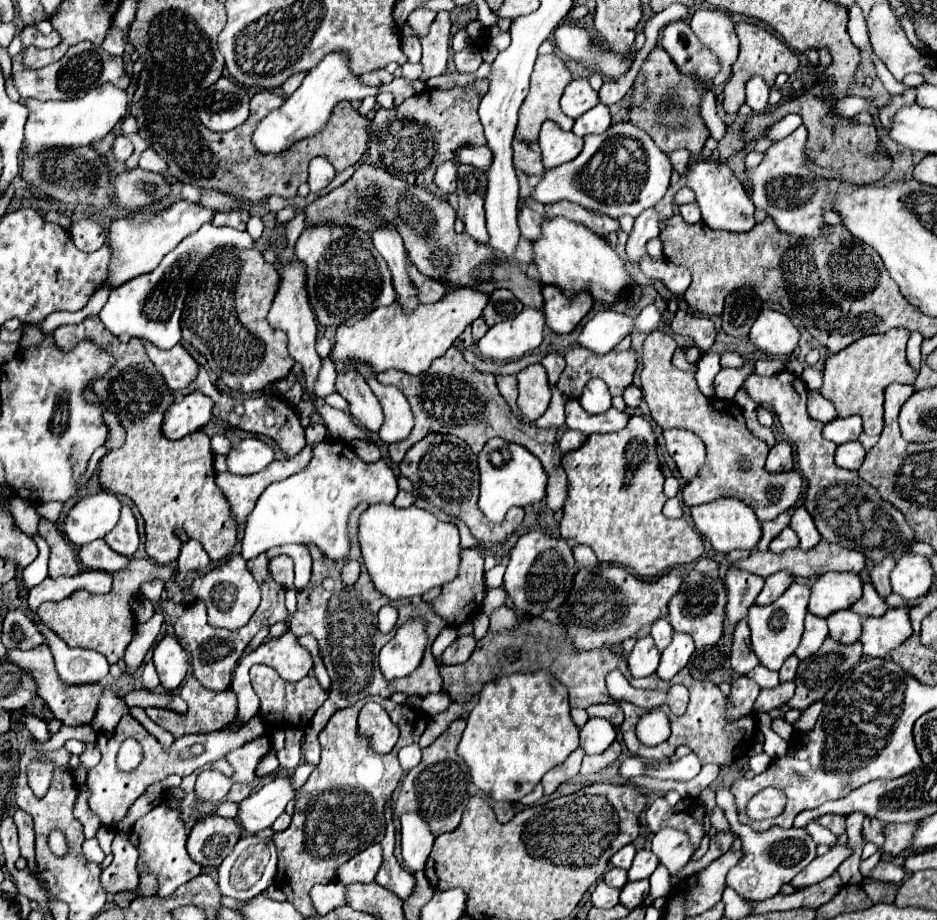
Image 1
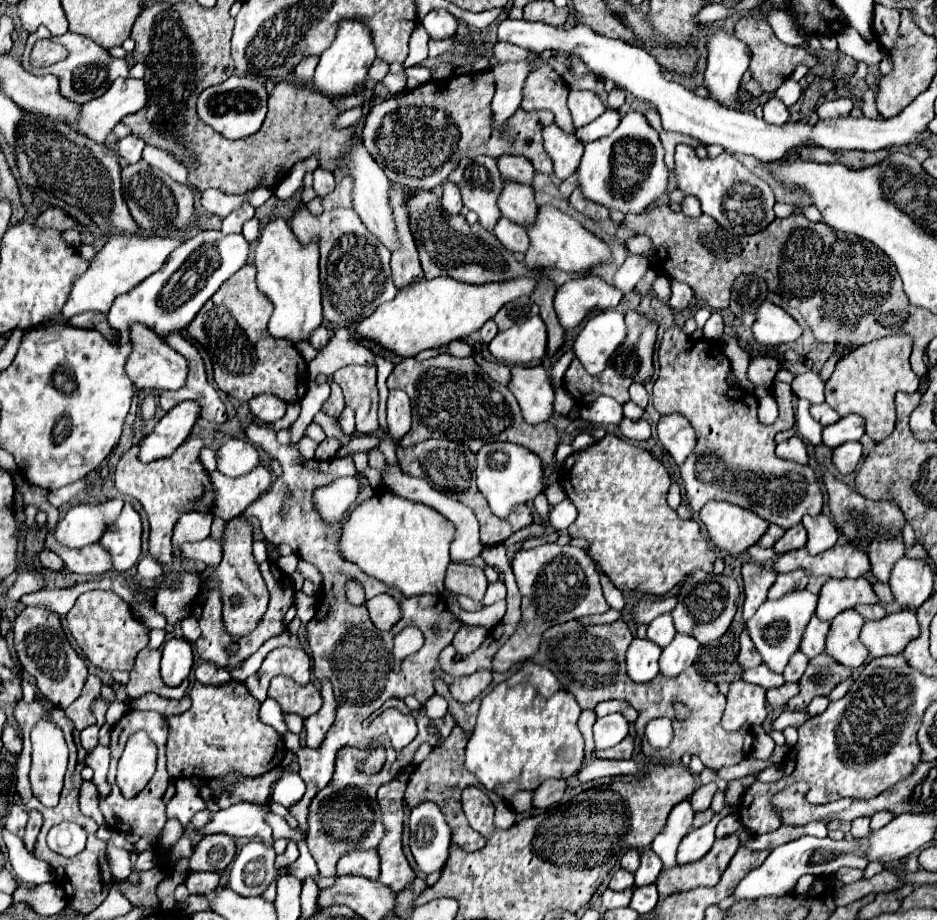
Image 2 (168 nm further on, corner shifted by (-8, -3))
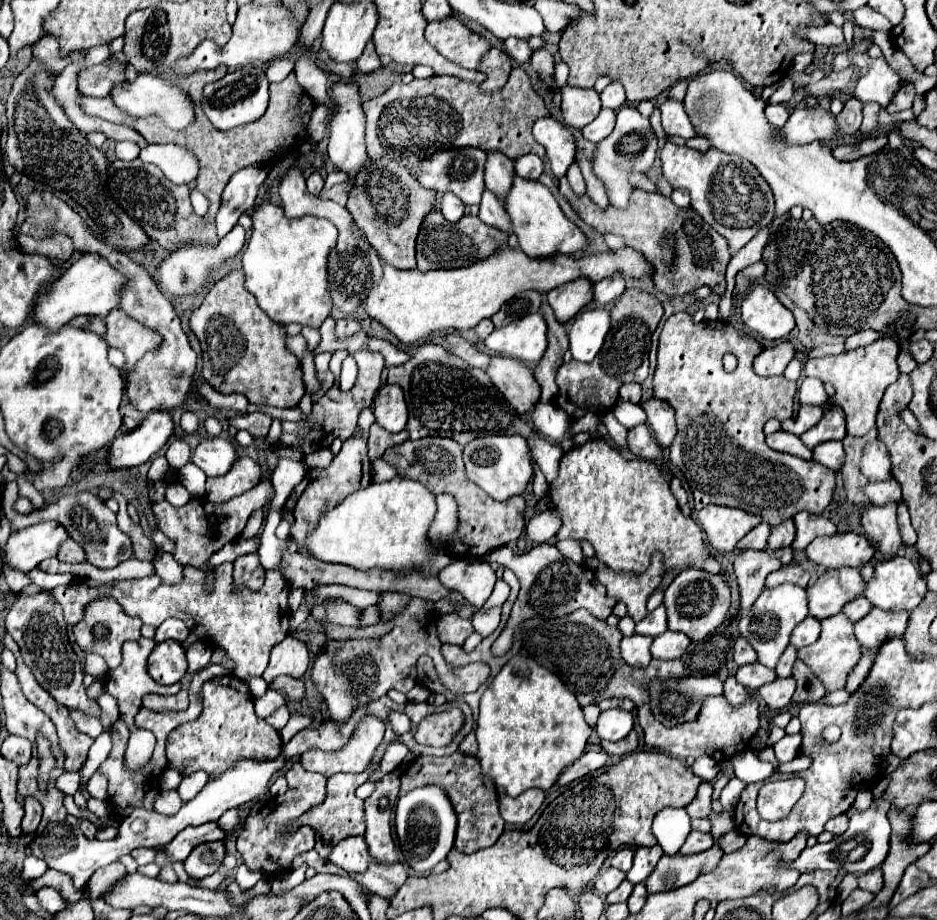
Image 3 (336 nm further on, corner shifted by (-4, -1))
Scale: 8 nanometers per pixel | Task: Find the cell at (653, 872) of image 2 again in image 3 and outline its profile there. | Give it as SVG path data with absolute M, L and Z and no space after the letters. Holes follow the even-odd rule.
M640 846L634 854L634 864L632 864L630 872L626 874L626 880L630 880L632 884L644 882L652 874L652 870L658 864L662 854L664 852L660 846Z

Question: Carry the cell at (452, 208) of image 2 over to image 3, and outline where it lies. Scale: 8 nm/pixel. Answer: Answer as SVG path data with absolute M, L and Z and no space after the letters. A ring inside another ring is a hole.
M444 194L442 200L440 200L440 210L442 210L442 216L448 220L448 222L458 222L462 216L464 216L464 204L454 196L454 194Z

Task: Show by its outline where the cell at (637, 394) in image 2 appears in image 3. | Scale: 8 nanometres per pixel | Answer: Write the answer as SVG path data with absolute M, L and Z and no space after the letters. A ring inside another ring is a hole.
M632 382L632 384L622 384L622 386L620 386L620 398L622 398L622 400L628 400L628 402L632 402L632 404L640 404L640 396L642 396L640 384Z

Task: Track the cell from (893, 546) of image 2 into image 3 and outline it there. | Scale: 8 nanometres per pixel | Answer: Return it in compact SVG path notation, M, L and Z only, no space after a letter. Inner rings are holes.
M886 502L882 506L868 504L862 512L862 528L868 540L876 540L878 550L886 556L896 556L902 546L900 530L896 524L896 502Z

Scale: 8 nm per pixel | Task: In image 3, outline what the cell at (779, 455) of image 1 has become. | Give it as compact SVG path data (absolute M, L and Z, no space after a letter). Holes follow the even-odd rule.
M774 432L770 436L766 436L766 444L772 448L772 450L780 450L780 452L786 452L786 454L792 454L792 456L798 456L798 458L804 458L804 460L810 460L812 458L812 452L802 444L802 440L790 432Z

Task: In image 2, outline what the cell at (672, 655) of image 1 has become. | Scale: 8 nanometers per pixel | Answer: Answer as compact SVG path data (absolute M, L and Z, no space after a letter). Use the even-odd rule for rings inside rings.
M676 634L674 640L662 650L660 672L666 678L676 678L676 674L694 664L698 652L700 652L700 642L696 642L696 638L686 634Z

